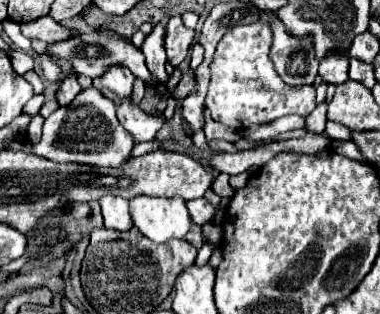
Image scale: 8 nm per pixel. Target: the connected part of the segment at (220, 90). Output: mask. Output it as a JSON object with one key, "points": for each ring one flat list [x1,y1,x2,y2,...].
{"points":[[265,18,249,26,235,26,221,38,211,64,211,84,205,98,205,106,215,122,231,128,249,128,253,124,269,124,281,116,309,116,313,112,317,106,315,86,287,86,269,58,269,46,271,30]]}

